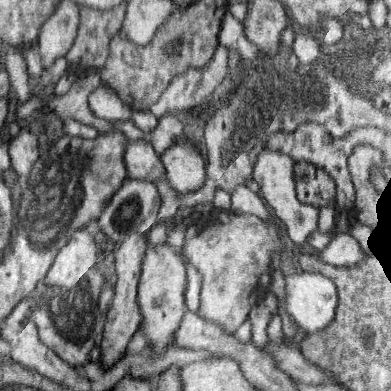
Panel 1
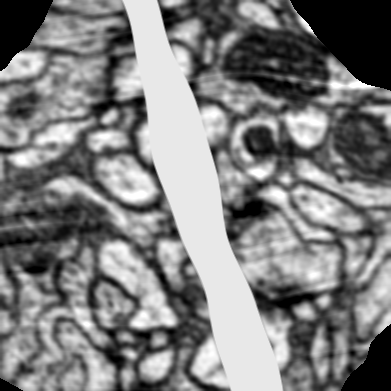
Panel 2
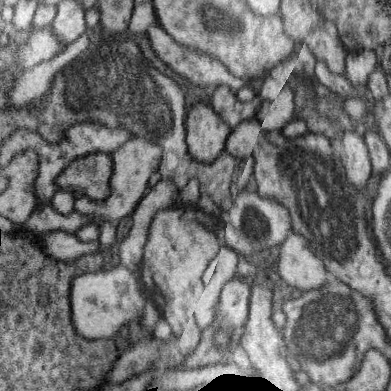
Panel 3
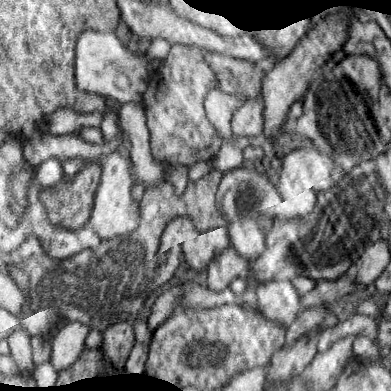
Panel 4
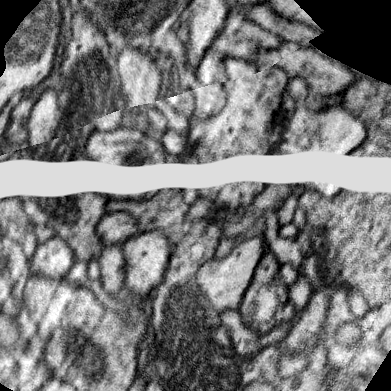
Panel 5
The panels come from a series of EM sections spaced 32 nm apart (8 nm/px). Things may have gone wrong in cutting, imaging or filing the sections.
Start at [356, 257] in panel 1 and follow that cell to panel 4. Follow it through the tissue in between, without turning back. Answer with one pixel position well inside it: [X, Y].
[64, 121]

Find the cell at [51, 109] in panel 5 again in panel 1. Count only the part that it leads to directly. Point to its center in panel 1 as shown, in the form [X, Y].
[24, 149]

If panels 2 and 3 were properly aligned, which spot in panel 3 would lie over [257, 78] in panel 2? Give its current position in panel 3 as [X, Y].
[299, 189]

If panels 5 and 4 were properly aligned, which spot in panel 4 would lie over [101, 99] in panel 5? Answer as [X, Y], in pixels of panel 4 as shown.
[350, 202]

